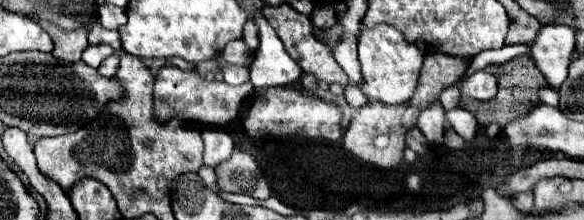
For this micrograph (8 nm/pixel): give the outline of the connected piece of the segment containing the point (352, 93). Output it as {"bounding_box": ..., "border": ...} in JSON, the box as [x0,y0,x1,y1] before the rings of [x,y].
{"bounding_box":[346,87,368,107],"border":[[[346,87],[346,101],[352,105],[352,107],[362,107],[368,103],[368,97],[360,93],[358,87]]]}

